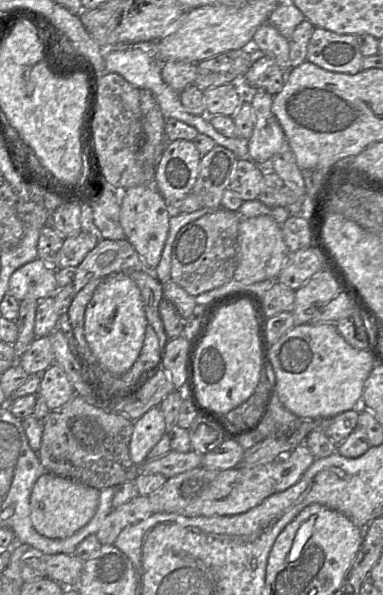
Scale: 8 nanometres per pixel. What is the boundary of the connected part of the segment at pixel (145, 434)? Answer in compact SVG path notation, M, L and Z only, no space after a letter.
M159 406L147 411L133 423L129 450L131 460L142 465L147 460L148 452L167 433L167 424Z

